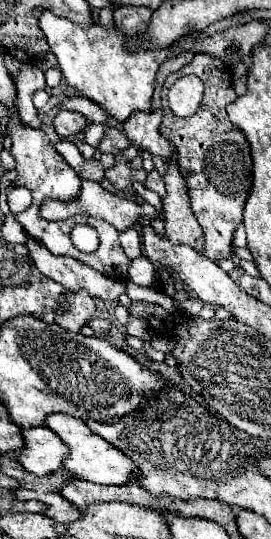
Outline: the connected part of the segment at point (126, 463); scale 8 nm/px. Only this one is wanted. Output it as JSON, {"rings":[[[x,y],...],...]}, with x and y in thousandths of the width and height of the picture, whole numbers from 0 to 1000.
{"rings":[[[196,766],[173,774],[166,788],[255,826],[262,840],[232,855],[232,866],[255,870],[277,885],[336,892],[336,896],[373,896],[373,900],[469,900],[469,896],[498,892],[498,881],[513,878],[506,859],[491,852],[476,852],[469,844],[439,840],[432,829],[410,829],[410,822],[395,822],[380,811],[351,807],[321,792],[321,785],[306,785],[306,777],[277,777],[240,766]]]}

